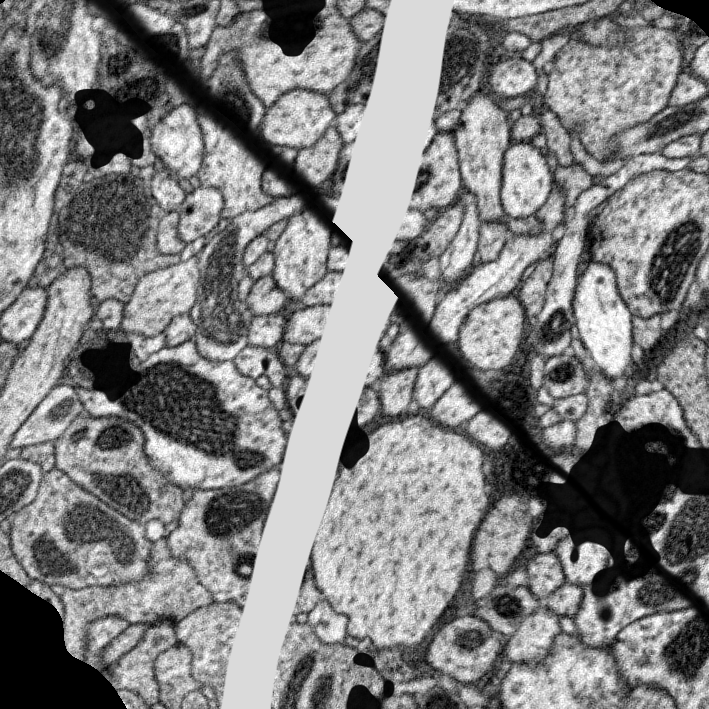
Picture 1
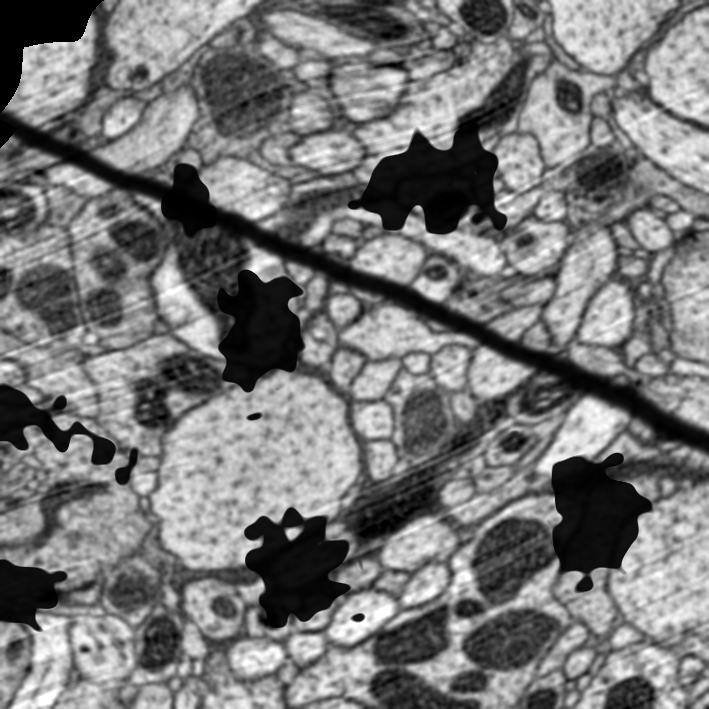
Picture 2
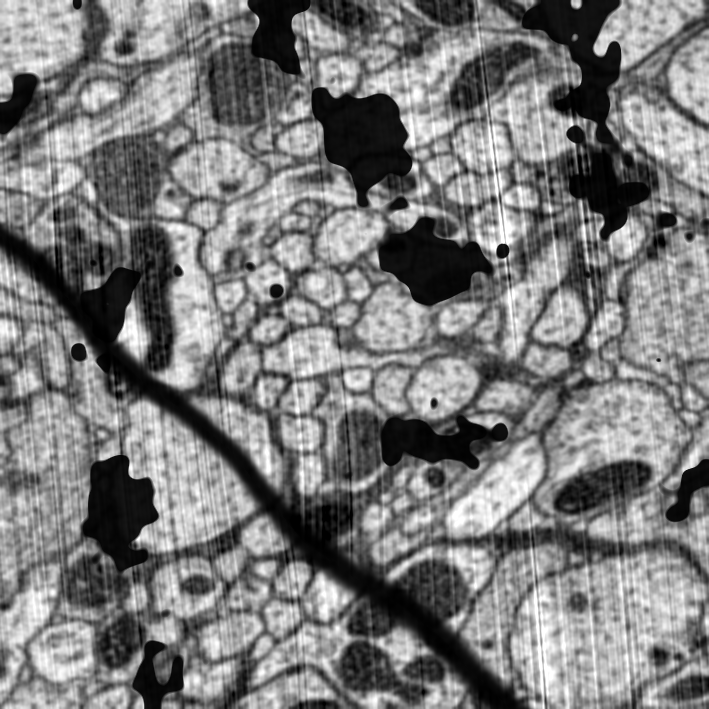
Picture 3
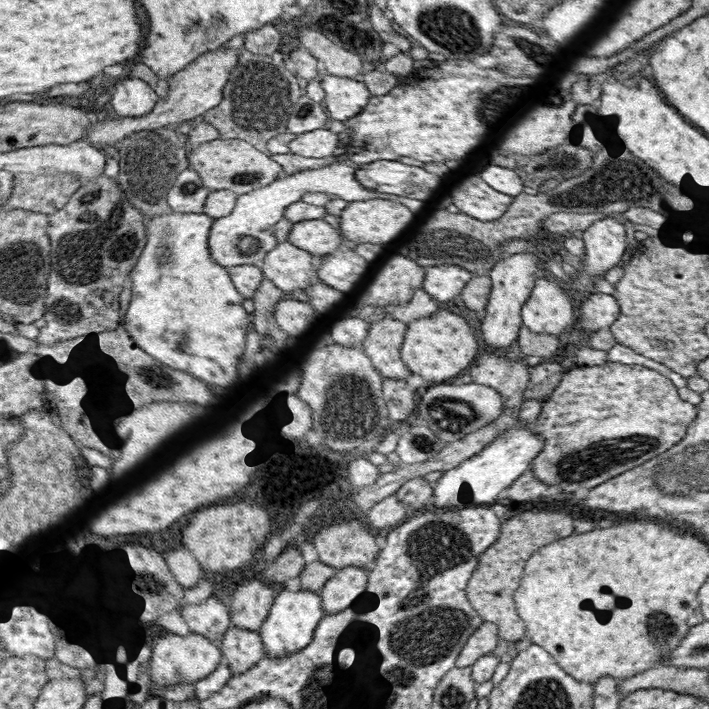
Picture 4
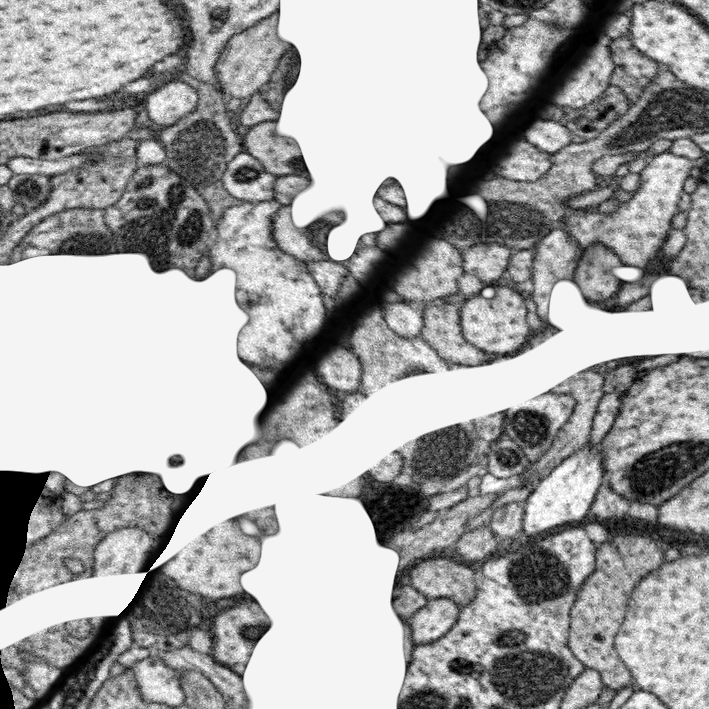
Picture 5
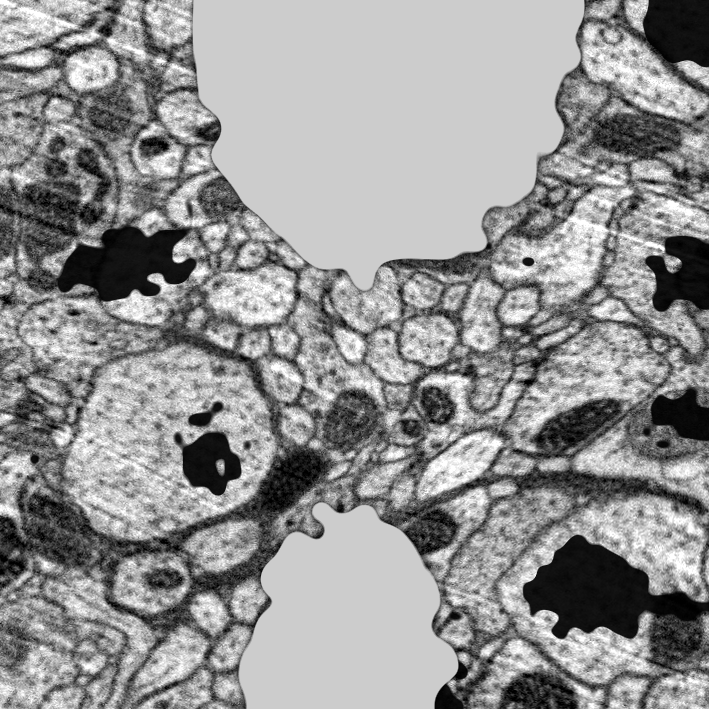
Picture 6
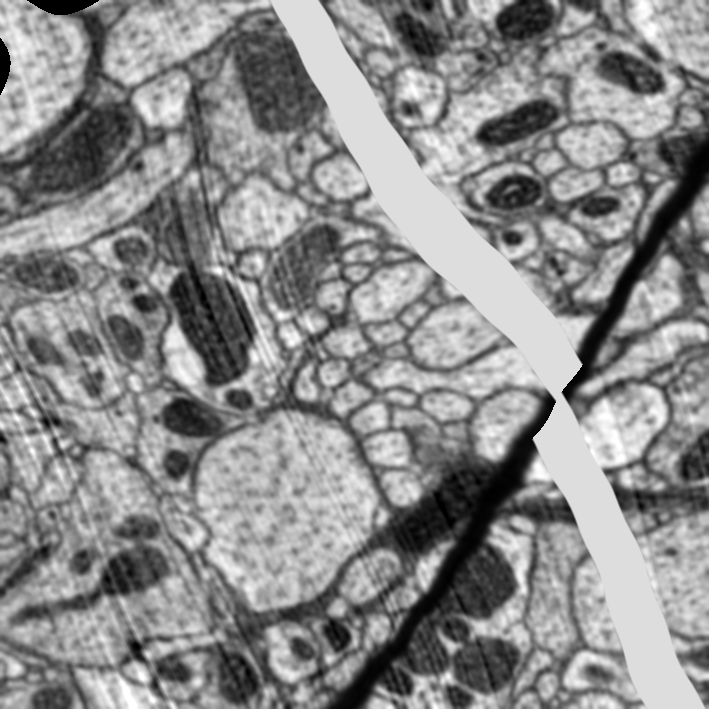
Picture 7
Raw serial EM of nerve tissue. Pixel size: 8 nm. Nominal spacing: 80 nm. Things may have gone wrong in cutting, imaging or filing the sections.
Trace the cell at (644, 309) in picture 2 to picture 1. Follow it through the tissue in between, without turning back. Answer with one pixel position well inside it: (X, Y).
(573, 179)

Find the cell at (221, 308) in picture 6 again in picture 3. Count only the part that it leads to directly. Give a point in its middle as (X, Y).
(311, 352)

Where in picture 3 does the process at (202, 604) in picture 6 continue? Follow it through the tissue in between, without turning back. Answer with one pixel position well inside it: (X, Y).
(246, 593)

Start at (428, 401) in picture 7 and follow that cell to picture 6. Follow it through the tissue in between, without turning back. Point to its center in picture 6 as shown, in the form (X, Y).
(382, 356)

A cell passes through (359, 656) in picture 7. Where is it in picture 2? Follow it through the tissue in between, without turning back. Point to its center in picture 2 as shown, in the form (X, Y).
(252, 656)

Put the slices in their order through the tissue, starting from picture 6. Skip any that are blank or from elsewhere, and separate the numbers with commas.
6, 5, 4, 3, 2, 1, 7

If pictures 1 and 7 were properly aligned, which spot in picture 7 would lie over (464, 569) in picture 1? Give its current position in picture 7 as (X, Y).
(325, 589)

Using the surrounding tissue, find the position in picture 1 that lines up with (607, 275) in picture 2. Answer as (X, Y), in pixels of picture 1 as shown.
(505, 151)

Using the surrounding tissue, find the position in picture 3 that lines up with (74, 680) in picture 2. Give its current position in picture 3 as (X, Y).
(19, 694)

